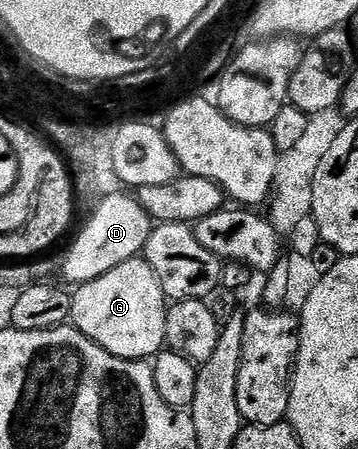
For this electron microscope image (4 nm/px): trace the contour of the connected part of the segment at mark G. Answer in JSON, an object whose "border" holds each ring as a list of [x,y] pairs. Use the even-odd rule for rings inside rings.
{"border":[[[137,256],[126,260],[126,264],[118,264],[118,268],[110,268],[102,276],[85,282],[75,287],[72,294],[71,325],[83,332],[92,342],[97,342],[102,349],[119,358],[133,360],[148,360],[165,349],[164,337],[166,336],[166,316],[169,303],[164,297],[164,289],[154,276],[154,268]]]}

